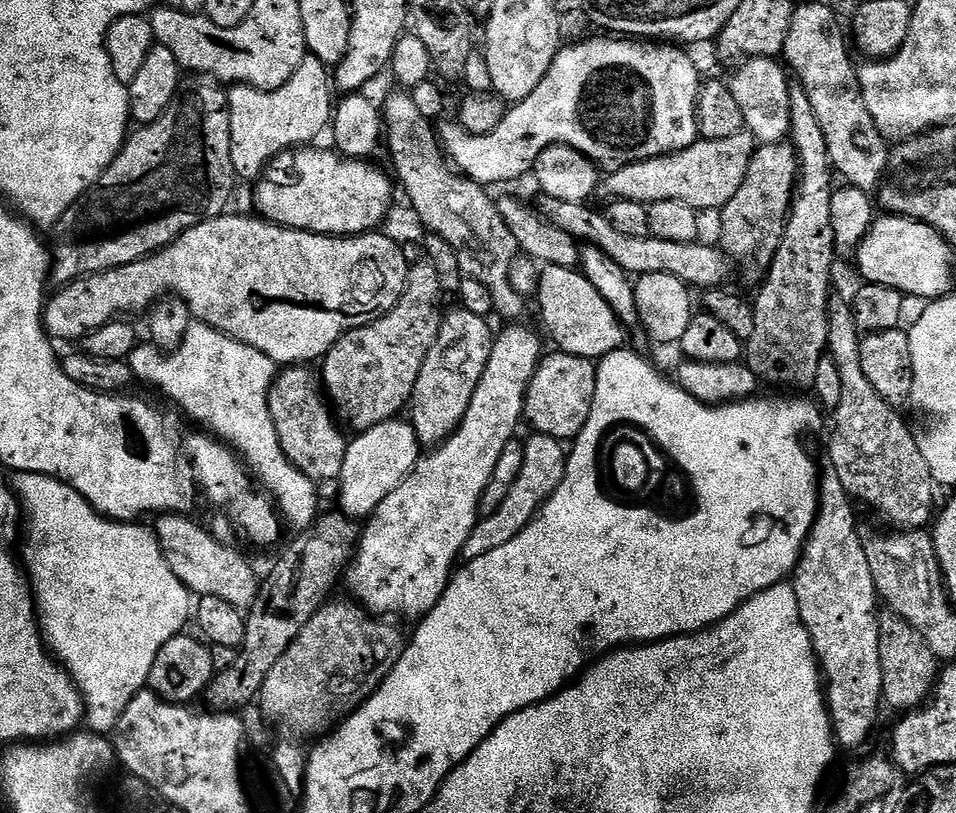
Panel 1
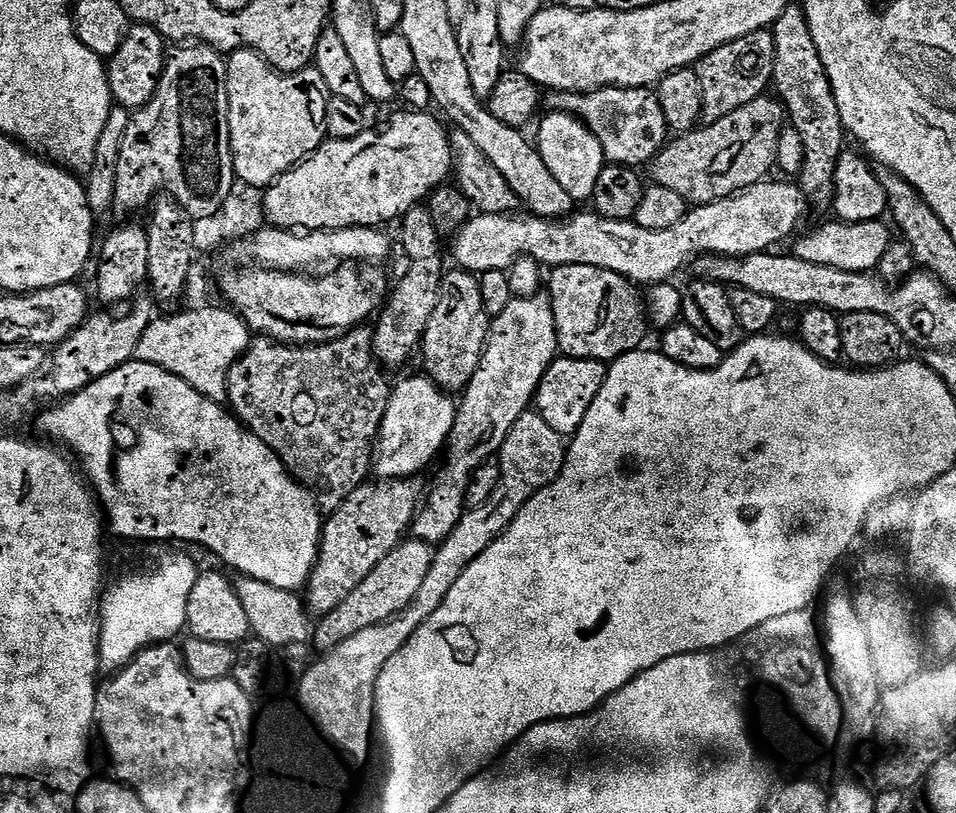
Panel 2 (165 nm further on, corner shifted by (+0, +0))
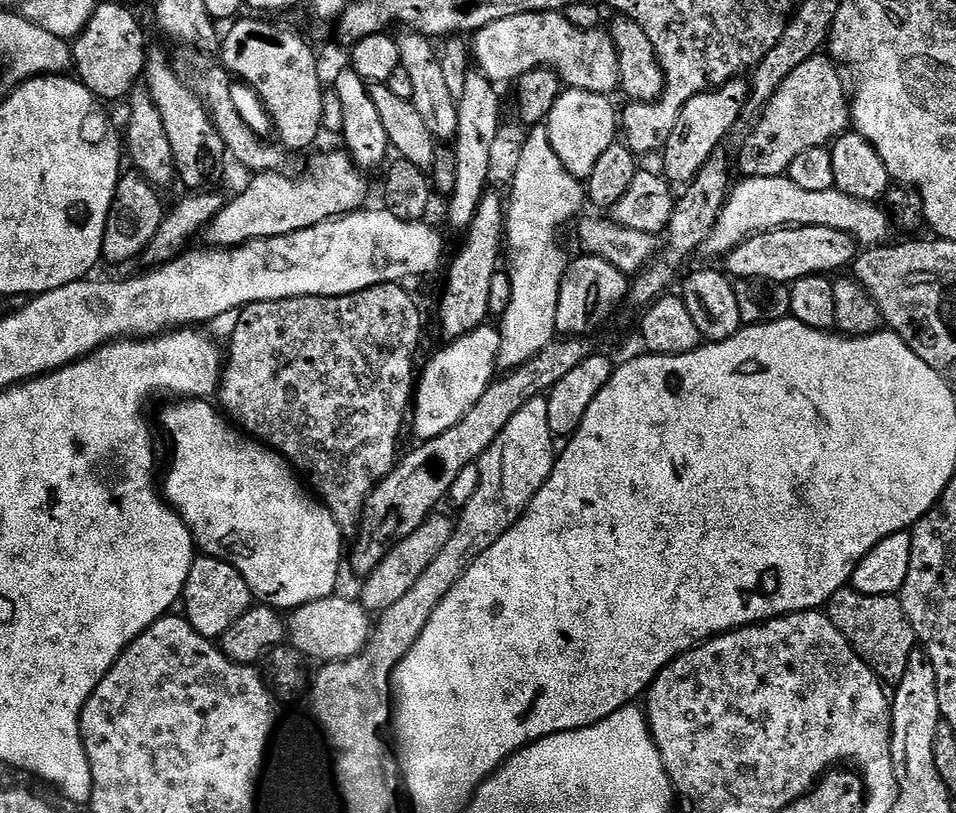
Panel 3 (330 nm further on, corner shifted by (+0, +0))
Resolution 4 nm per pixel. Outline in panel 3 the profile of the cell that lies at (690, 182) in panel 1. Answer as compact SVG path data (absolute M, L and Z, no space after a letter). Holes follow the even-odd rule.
M827 55L810 57L770 98L740 148L740 176L783 176L798 154L825 147L850 124L850 96L841 69Z

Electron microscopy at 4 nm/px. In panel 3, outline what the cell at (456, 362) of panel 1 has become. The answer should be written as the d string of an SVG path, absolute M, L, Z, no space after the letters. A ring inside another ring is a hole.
M495 190L484 193L478 202L478 210L472 219L472 225L467 228L464 245L460 253L447 265L448 277L444 280L444 293L440 296L440 328L448 335L449 341L457 340L459 336L470 334L489 319L490 281L498 270L502 260L502 241L506 232L506 204Z

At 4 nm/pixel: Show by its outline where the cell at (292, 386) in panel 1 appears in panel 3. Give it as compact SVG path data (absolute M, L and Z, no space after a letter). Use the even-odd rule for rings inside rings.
M398 284L370 286L366 290L345 296L299 296L285 300L254 302L245 304L239 309L238 327L234 329L234 334L226 344L228 352L226 348L226 363L222 368L222 379L218 389L218 400L222 408L224 403L223 411L249 437L259 440L273 452L280 453L292 465L306 481L307 487L318 497L320 503L330 509L334 522L338 522L341 533L348 538L355 537L359 529L360 515L364 503L368 501L368 495L376 489L378 482L382 482L382 478L390 475L398 463L396 443L400 440L400 431L406 428L406 417L414 400L412 359L420 348L420 331L424 328L423 322L420 321L420 308L415 302L414 296L400 289Z

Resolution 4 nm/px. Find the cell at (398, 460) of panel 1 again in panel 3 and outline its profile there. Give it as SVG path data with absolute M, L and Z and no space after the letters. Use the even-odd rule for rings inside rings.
M485 322L476 328L470 334L459 336L457 340L445 343L445 348L441 352L436 352L432 356L432 361L424 368L424 373L419 373L418 383L414 388L414 407L410 412L410 428L416 431L416 440L423 442L438 438L450 426L454 426L464 415L471 410L486 394L486 390L494 383L494 377L497 375L496 359L500 353L500 330L499 327Z

